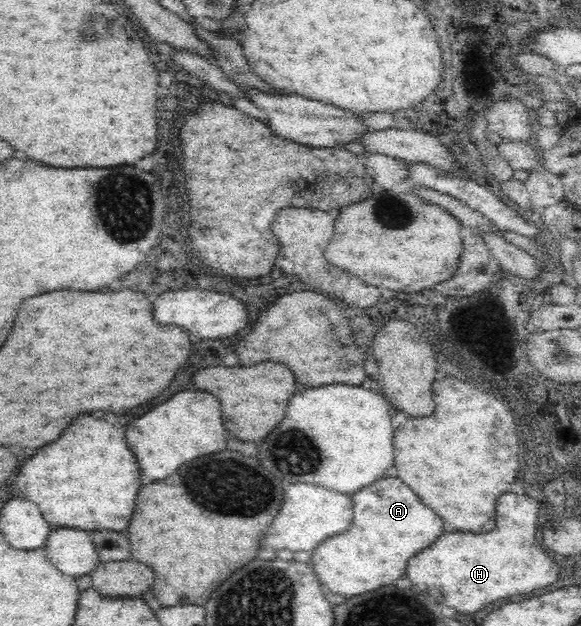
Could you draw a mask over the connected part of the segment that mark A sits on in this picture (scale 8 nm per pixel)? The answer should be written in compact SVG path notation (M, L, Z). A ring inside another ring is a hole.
M383 478L352 493L354 500L352 524L348 532L340 536L328 536L322 544L310 551L309 563L318 580L340 596L358 596L362 592L370 592L370 588L380 588L392 584L400 576L404 576L408 558L412 558L422 548L428 548L442 532L442 520L426 506L422 500L398 478Z

